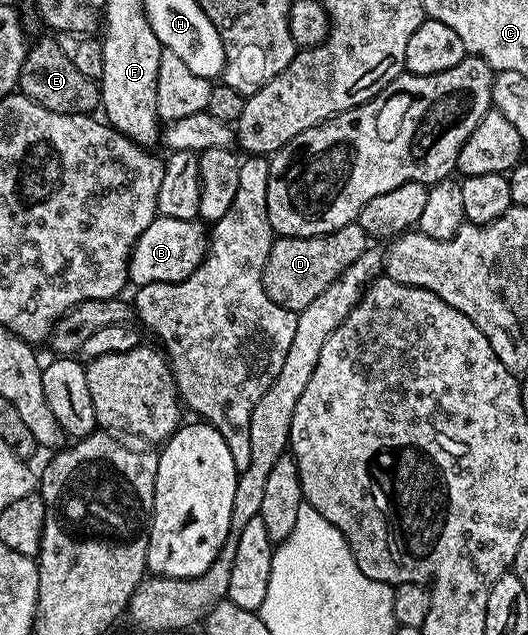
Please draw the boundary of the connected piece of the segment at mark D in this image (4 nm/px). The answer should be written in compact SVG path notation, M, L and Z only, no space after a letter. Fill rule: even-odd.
M358 221L312 238L276 237L265 260L263 291L269 300L281 304L281 308L301 311L313 304L313 300L317 300L317 296L321 296L321 292L325 292L325 288L329 288L329 284L333 284L333 280L337 280L341 272L345 272L345 268L349 268L349 264L353 264L353 260L357 260L357 256L364 254L367 249L369 239Z

